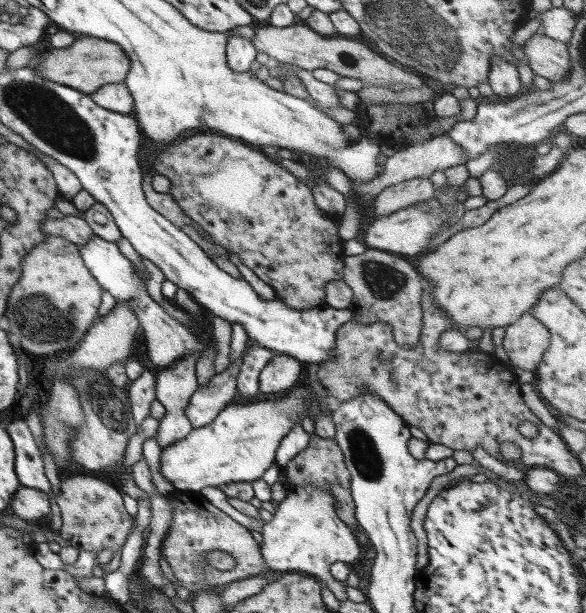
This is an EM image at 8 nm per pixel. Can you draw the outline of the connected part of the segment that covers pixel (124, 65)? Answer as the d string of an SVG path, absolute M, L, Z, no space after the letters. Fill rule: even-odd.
M77 35L76 41L66 49L51 48L39 55L32 67L42 76L60 85L67 85L72 89L80 90L84 94L92 94L107 83L122 83L131 68L131 61L127 53L117 43L92 36Z

